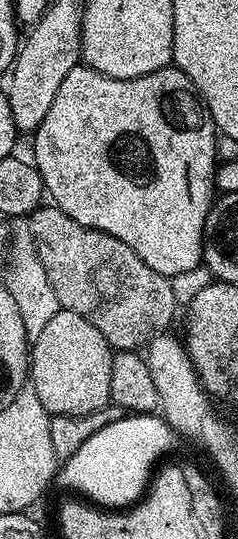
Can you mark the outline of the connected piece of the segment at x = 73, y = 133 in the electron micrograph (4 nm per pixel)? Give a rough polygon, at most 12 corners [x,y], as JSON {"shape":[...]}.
{"shape":[[78,66],[32,133],[67,218],[203,264],[217,125],[175,66]]}

